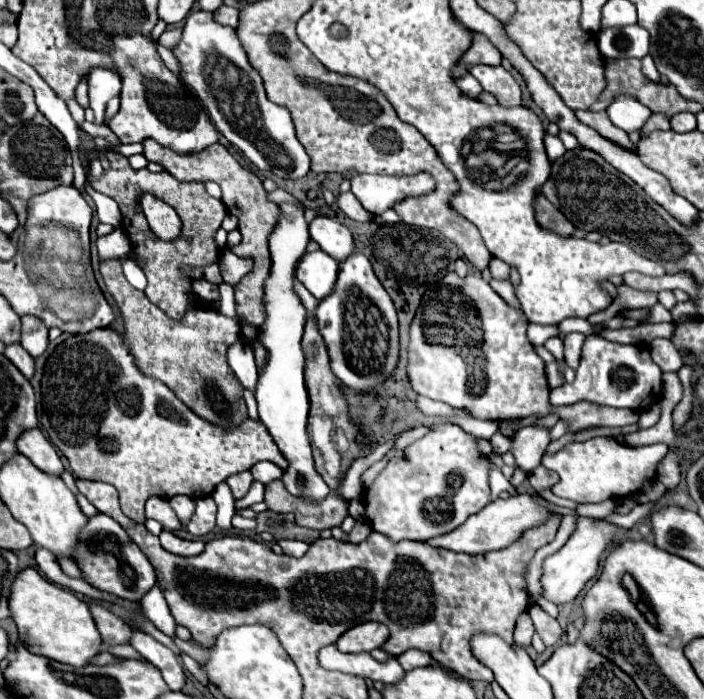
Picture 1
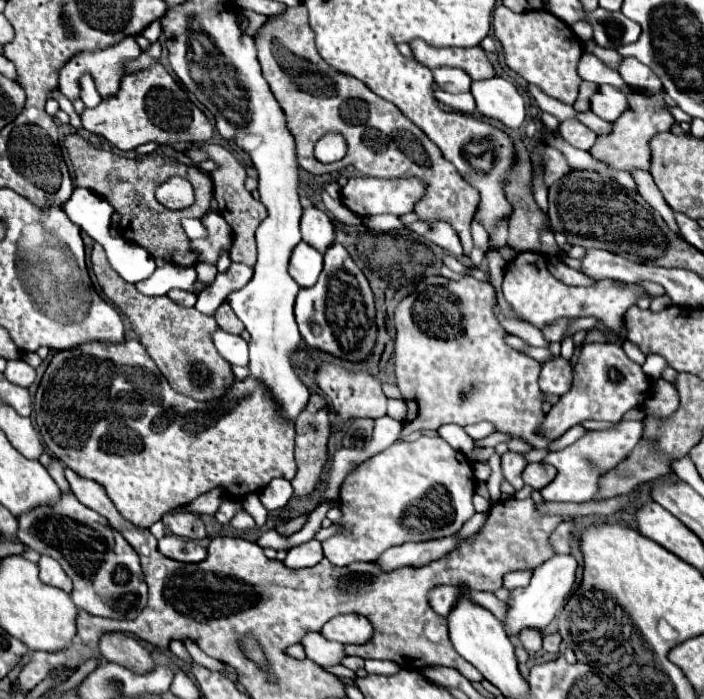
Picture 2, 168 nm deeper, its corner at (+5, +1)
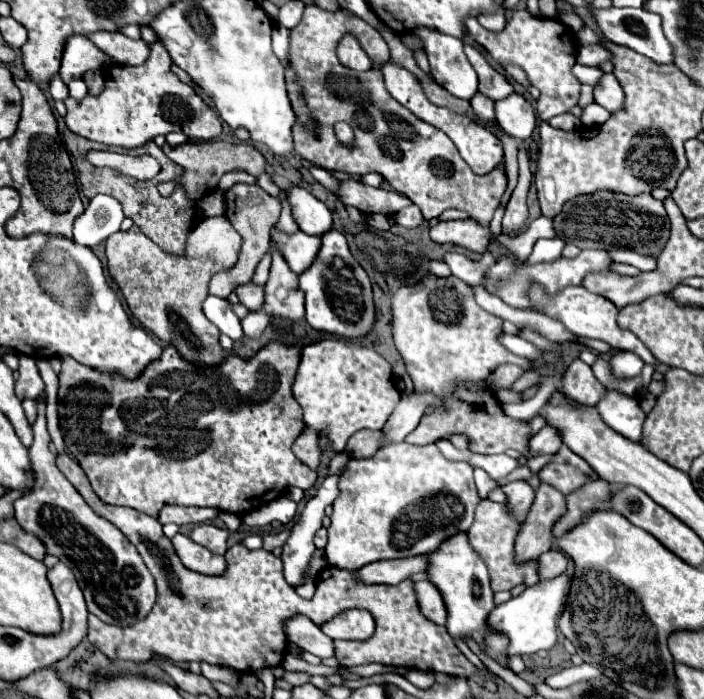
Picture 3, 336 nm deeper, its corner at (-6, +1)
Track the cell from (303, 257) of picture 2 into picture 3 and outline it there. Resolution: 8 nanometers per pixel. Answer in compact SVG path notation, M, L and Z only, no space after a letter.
M270 230L274 246L284 254L284 260L288 262L288 268L296 274L304 272L316 258L316 252L320 248L318 236L308 236L304 232L296 234L280 234L280 230Z

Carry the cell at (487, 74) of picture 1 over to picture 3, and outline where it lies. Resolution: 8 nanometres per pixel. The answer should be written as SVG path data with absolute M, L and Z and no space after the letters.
M520 94L496 102L496 120L504 132L518 140L528 140L536 128L536 112Z

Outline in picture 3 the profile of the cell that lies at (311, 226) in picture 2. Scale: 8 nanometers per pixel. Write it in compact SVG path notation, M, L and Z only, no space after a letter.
M294 186L294 188L288 188L286 190L286 198L288 198L288 204L292 206L292 216L294 216L294 222L298 224L298 228L310 236L322 236L326 230L332 228L332 214L330 210L326 208L324 202L320 202L318 198L314 198L306 188L300 188L300 186Z

